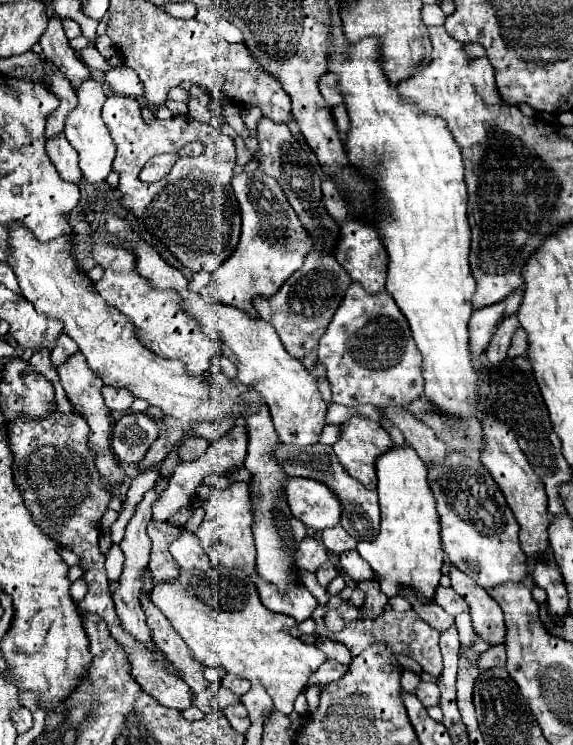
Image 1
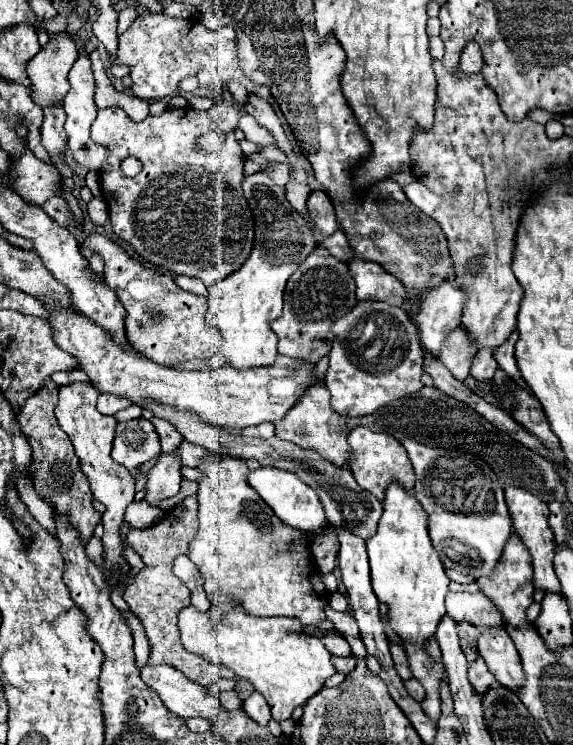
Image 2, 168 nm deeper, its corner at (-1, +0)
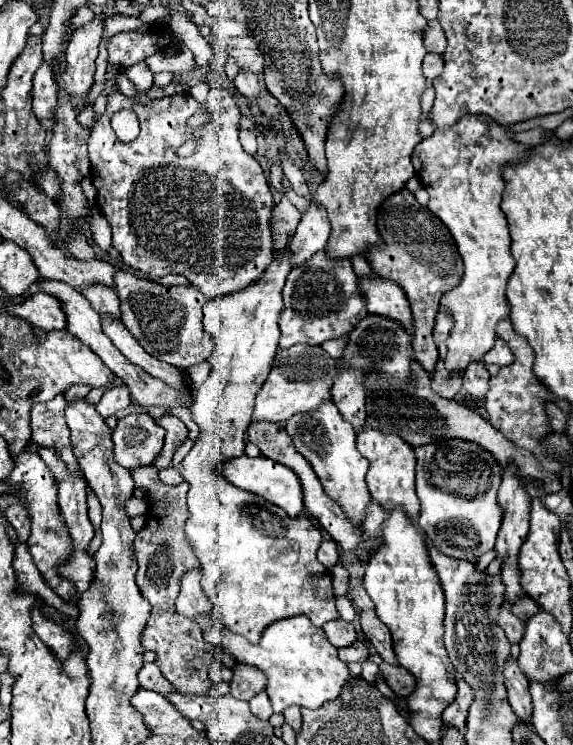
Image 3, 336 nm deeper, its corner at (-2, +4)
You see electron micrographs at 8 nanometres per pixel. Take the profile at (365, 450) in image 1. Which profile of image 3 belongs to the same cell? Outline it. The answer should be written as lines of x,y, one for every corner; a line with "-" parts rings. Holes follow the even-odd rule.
365,428
357,434
357,448
359,452
369,460
369,472
367,472
367,486
373,496
373,500
383,506
385,510
393,510
395,506
401,506
407,510
407,516
411,520
417,518
419,512
419,500
415,494
415,454
413,448
395,434
383,434
379,430

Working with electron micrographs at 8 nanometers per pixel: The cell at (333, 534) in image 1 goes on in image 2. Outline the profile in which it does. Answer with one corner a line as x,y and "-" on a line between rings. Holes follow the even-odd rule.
326,528
312,540
312,554
316,558
320,572
332,572
336,568
338,548
340,548
338,534
332,528

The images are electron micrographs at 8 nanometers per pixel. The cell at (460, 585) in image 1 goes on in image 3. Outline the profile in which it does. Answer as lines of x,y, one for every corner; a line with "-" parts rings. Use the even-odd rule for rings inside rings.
509,658
505,664
505,686
509,692
509,704
521,722
531,722
533,706
529,694
529,680
517,668
517,660

